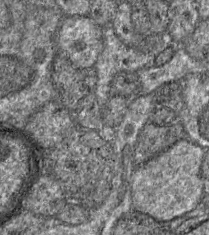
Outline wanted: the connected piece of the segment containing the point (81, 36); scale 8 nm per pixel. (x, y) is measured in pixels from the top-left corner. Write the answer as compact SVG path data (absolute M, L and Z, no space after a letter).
M65 16L56 33L56 48L78 69L94 67L103 50L103 27L89 16Z

